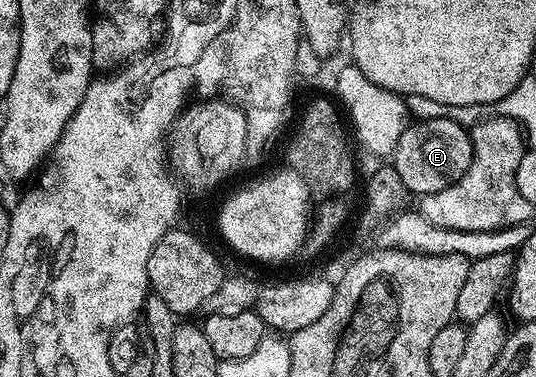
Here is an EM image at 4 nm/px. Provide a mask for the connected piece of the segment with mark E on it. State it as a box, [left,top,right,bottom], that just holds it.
[392,115,474,197]

